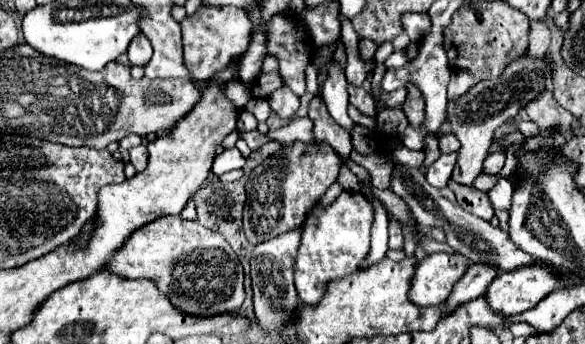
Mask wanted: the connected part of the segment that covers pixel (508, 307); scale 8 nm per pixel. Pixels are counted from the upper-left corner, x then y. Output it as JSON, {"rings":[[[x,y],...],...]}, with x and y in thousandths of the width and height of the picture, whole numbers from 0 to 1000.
{"rings":[[[916,759],[909,770],[892,770],[889,782],[879,782],[879,788],[868,788],[868,794],[855,794],[841,828],[834,834],[834,881],[844,904],[851,904],[855,916],[885,916],[885,910],[896,910],[903,898],[909,898],[920,875],[926,875],[933,858],[940,858],[947,840],[954,840],[961,828],[961,811],[964,799],[971,799],[971,788],[964,782],[950,782],[947,770],[940,765],[930,765],[930,759]]]}

